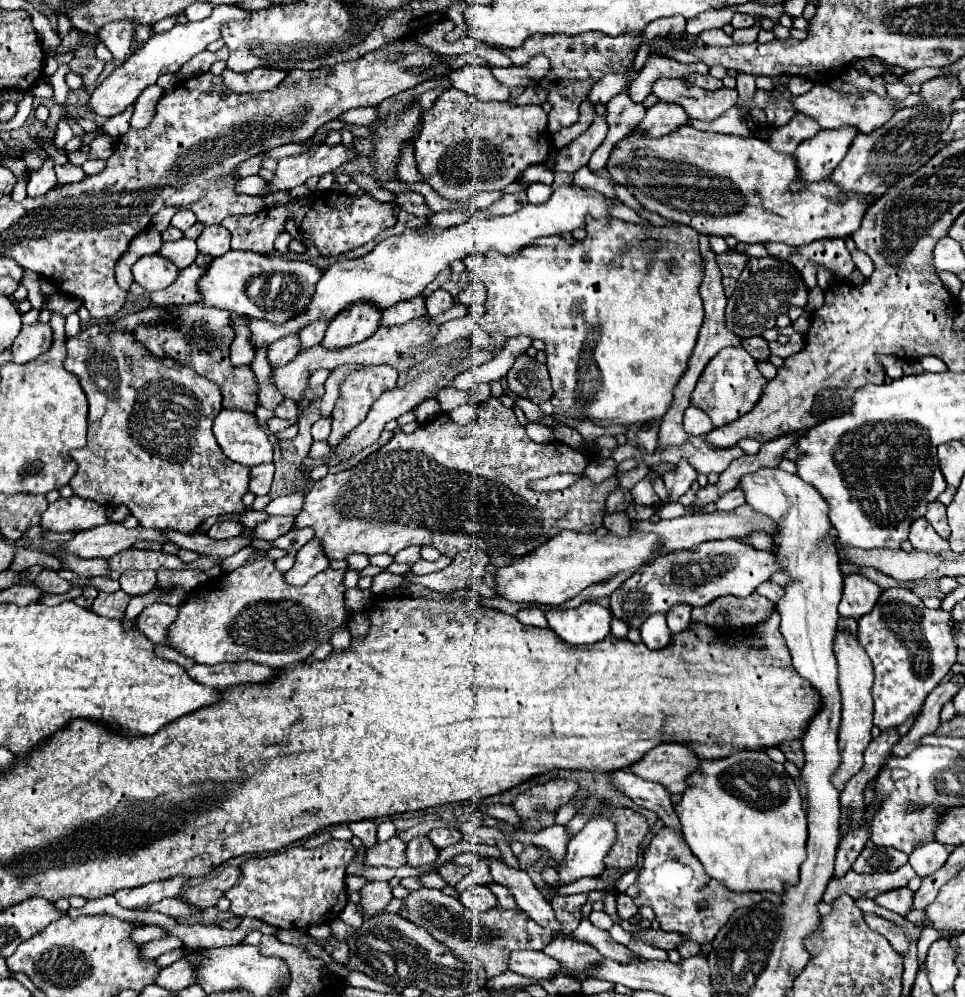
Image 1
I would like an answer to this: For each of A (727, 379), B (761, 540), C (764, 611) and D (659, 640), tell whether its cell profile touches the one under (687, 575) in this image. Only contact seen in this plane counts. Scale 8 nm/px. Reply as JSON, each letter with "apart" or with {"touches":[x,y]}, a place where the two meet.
{"A":"apart","B":{"touches":[754,547]},"C":{"touches":[723,595]},"D":{"touches":[648,618]}}

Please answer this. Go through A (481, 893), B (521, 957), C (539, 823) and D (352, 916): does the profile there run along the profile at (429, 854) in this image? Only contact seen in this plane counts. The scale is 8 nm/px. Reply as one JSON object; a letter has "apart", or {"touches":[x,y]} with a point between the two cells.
{"A":"apart","B":"apart","C":"apart","D":"apart"}

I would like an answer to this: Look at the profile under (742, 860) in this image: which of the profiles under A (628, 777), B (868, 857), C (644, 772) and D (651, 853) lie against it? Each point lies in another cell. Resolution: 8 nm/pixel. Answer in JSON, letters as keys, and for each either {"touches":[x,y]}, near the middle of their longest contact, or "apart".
{"A":{"touches":[678,818]},"B":"apart","C":{"touches":[690,775]},"D":{"touches":[708,874]}}

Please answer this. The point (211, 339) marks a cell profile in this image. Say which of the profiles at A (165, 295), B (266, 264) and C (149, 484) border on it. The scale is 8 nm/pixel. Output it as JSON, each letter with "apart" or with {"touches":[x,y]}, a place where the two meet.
{"A":{"touches":[185,305]},"B":{"touches":[215,307]},"C":{"touches":[182,365]}}

